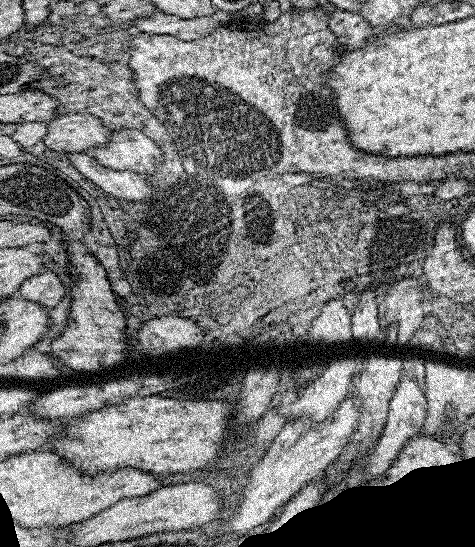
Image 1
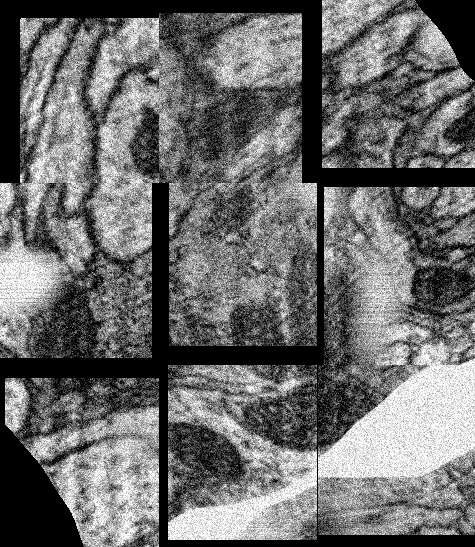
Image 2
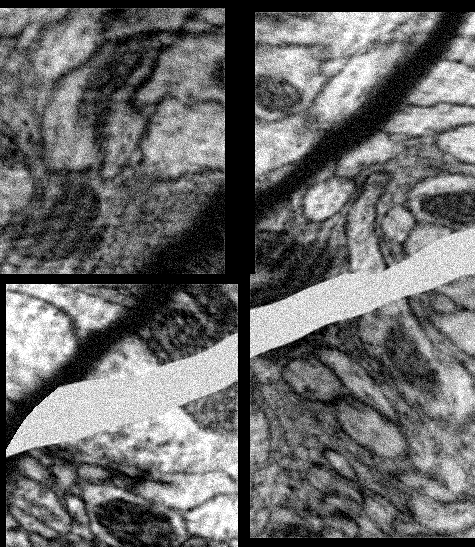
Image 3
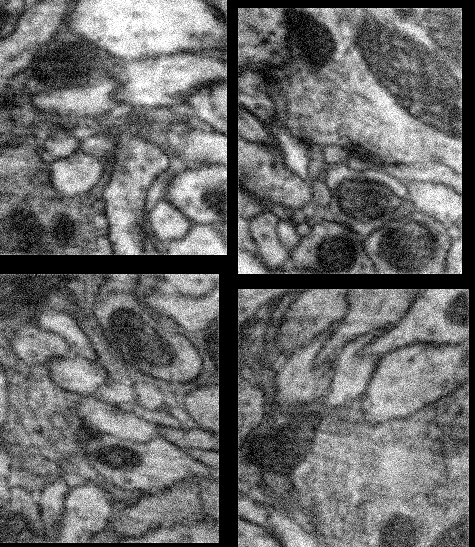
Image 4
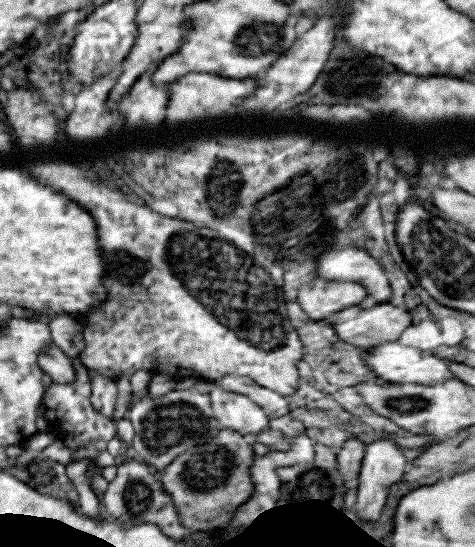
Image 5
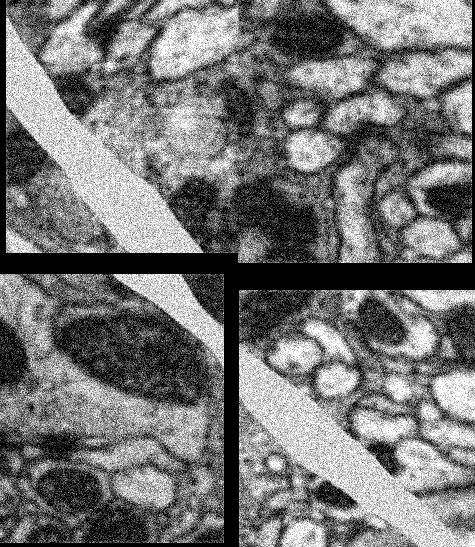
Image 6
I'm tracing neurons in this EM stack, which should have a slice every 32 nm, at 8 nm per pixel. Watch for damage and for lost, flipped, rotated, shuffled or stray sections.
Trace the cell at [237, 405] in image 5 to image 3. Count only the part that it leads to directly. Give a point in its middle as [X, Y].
[225, 517]

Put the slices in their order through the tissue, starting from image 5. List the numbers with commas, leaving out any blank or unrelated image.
5, 1, 4, 2, 6, 3

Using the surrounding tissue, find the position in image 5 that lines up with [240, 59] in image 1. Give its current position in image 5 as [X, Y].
[195, 341]

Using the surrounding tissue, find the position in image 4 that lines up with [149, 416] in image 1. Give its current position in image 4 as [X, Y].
[125, 37]

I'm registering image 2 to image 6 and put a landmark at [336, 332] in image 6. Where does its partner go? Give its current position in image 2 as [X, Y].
[409, 323]

